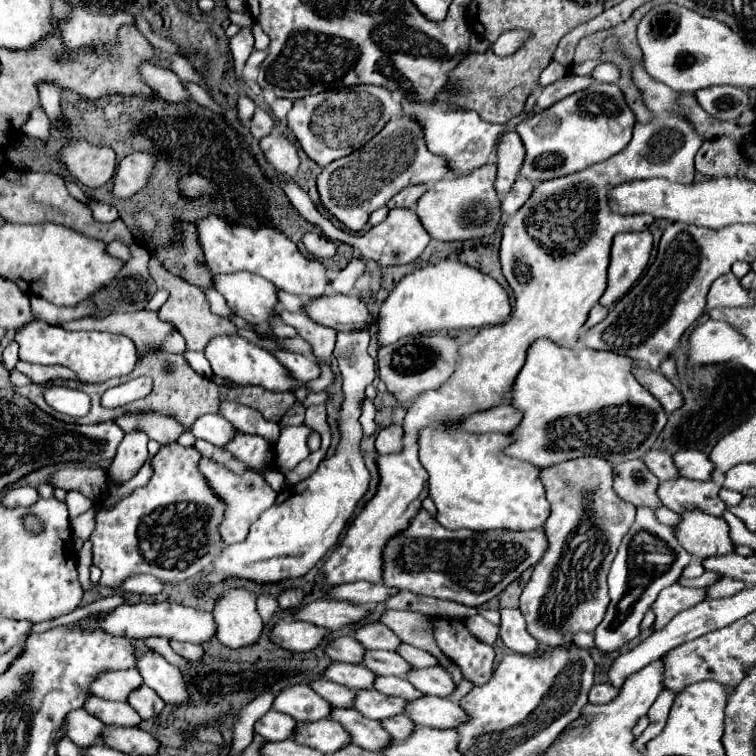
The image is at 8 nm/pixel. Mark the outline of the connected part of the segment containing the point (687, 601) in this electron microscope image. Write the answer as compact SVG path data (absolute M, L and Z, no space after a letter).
M671 584L669 588L665 588L653 604L653 612L655 612L653 628L665 628L665 624L675 614L679 614L681 610L691 608L693 604L705 600L707 590L709 588L685 588L685 586L679 586L679 584Z

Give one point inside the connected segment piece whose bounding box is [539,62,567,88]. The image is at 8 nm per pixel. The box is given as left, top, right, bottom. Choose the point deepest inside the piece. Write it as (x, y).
(554, 71)

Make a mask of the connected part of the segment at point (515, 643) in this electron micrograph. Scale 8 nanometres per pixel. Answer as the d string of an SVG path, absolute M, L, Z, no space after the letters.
M503 608L501 612L501 640L505 646L517 654L535 654L537 640L527 632L525 618L521 610Z

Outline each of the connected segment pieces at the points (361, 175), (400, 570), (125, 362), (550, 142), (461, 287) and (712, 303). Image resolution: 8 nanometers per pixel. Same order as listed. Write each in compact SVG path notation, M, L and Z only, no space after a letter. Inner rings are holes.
M403 116L399 120L391 120L369 144L361 150L339 158L323 168L317 176L317 192L321 204L349 230L361 232L367 226L367 220L373 210L387 204L401 188L413 184L435 184L449 172L445 160L441 156L431 154L425 148L425 140L421 134L421 126L411 118Z
M421 508L419 514L409 522L409 528L385 544L383 584L477 608L503 592L521 576L521 572L537 564L545 548L547 538L543 530L487 530L481 534L471 530L451 532L443 528L435 516Z
M29 322L15 334L19 342L19 358L33 364L61 364L71 368L81 382L105 382L109 378L131 374L135 366L135 344L121 334L111 332L69 332L47 322Z
M597 82L587 90L575 92L517 124L515 132L521 136L527 152L519 176L525 180L551 180L603 162L629 144L633 124L635 116L617 84Z
M437 262L421 270L415 270L399 280L379 308L377 318L377 342L379 346L393 344L403 336L415 332L439 332L439 330L463 330L493 326L507 320L511 314L511 302L507 292L491 276L461 264L461 262Z
M733 272L719 276L707 294L707 310L721 306L749 306L755 302L755 294L747 292Z

